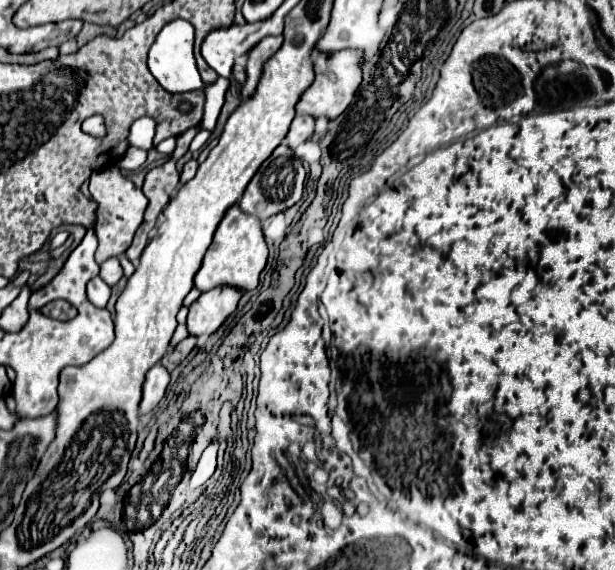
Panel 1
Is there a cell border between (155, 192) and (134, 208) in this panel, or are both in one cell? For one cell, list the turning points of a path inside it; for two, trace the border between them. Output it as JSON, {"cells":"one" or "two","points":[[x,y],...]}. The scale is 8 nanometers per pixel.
{"cells":"two","points":[[125,254],[125,251],[132,245],[135,233],[143,222],[144,214],[148,207],[148,199],[145,197],[142,189]]}

